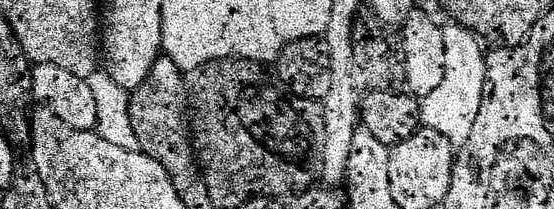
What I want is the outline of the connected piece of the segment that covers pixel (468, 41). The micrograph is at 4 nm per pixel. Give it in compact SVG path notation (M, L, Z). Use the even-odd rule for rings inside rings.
M458 22L442 25L443 37L443 77L441 86L421 100L422 127L437 130L437 134L445 134L451 147L458 150L469 142L469 134L473 134L473 122L477 122L478 110L486 88L486 60L484 50L479 49L479 40L470 31L468 25Z

